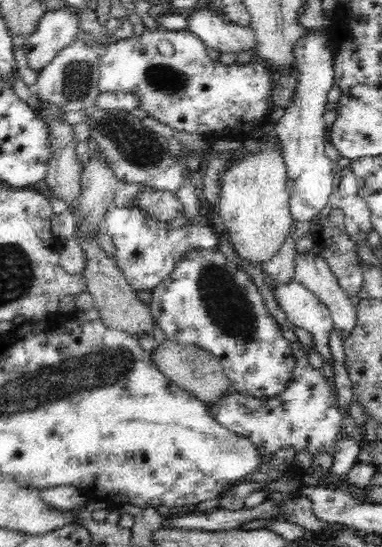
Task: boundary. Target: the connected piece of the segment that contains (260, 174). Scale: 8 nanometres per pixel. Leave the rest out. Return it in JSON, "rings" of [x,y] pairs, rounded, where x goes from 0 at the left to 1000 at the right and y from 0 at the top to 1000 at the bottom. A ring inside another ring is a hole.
{"rings":[[[688,263],[678,278],[652,278],[573,322],[579,364],[573,393],[586,426],[605,433],[615,461],[662,486],[709,475],[741,450],[762,420],[767,397],[757,380],[759,351],[751,335],[751,303],[738,267]]]}

